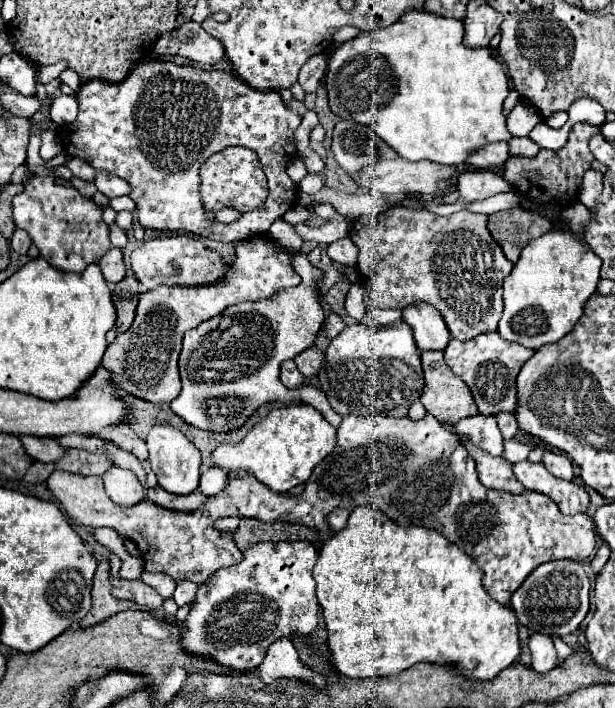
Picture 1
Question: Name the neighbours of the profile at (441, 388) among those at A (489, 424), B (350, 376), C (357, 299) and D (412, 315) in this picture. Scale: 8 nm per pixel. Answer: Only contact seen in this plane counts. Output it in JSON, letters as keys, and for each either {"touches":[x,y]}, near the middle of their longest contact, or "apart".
{"A":{"touches":[461,419]},"B":{"touches":[423,375]},"C":"apart","D":{"touches":[432,350]}}

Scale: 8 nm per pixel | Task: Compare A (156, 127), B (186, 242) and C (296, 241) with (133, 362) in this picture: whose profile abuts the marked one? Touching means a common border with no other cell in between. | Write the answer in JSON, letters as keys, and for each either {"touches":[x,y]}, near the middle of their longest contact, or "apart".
{"A":{"touches":[247,237]},"B":{"touches":[190,286]},"C":{"touches":[283,247]}}

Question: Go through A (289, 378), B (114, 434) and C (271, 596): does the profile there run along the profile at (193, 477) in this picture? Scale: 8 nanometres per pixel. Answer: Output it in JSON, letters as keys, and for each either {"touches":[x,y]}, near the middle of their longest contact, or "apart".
{"A":"apart","B":{"touches":[147,449]},"C":"apart"}

